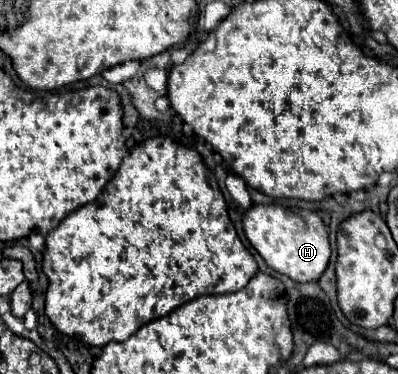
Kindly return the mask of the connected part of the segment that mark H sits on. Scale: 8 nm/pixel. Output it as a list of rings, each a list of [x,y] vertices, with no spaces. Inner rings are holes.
[[[278,204],[252,206],[244,216],[244,234],[264,262],[292,278],[294,282],[316,282],[330,262],[330,240],[322,218],[304,208],[286,208]]]

